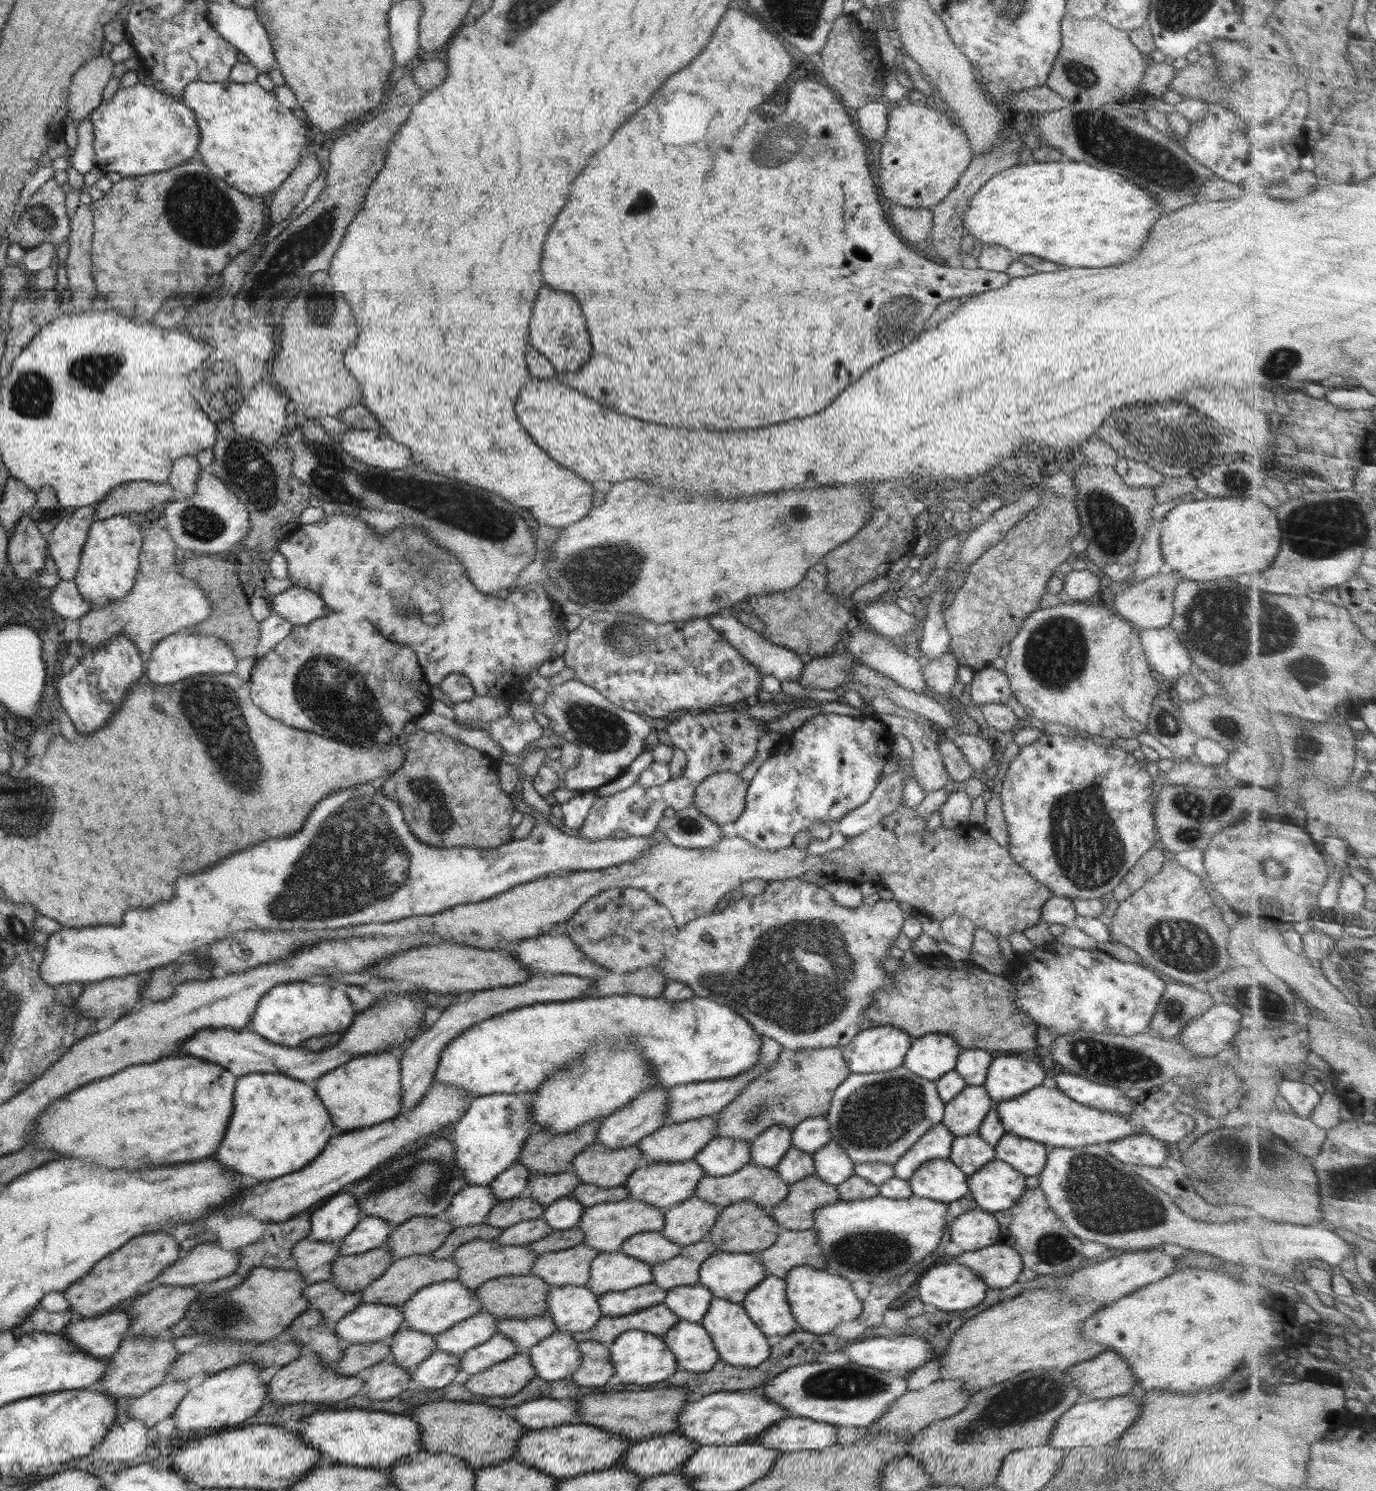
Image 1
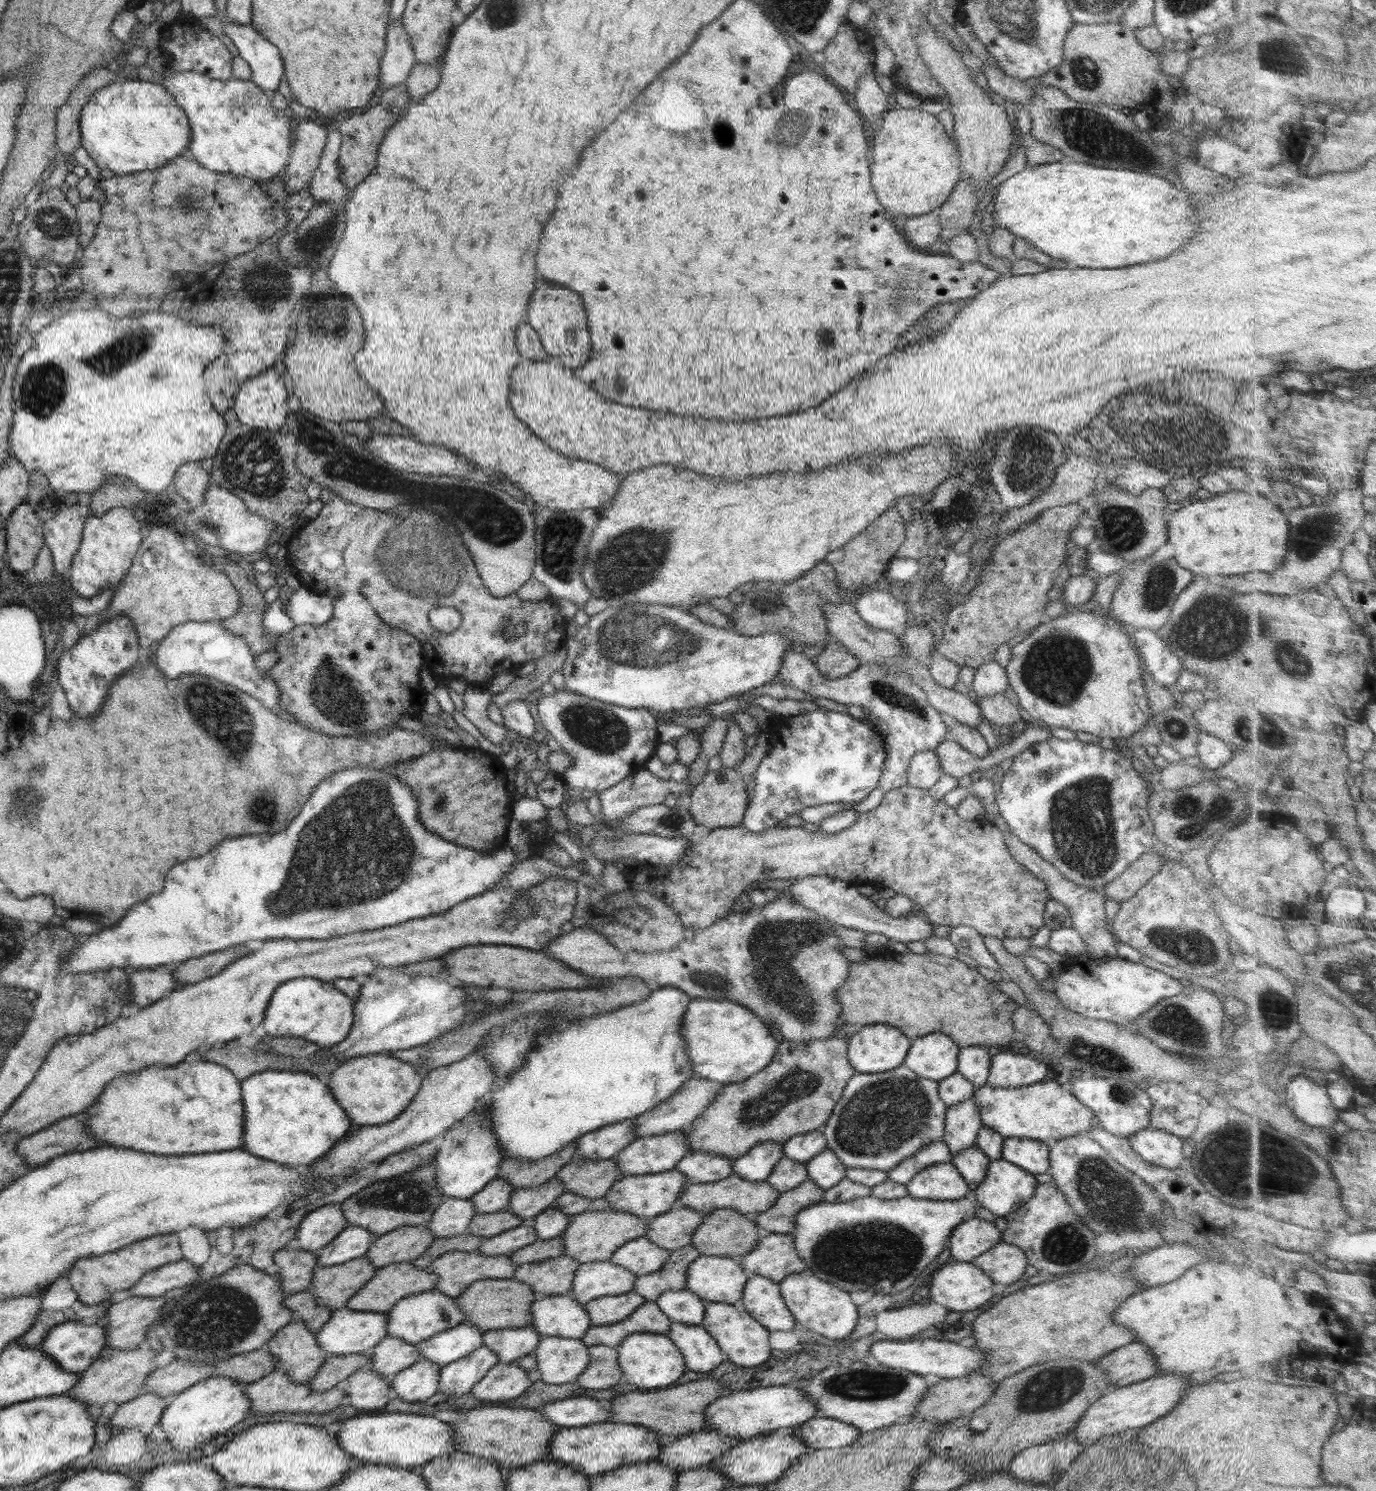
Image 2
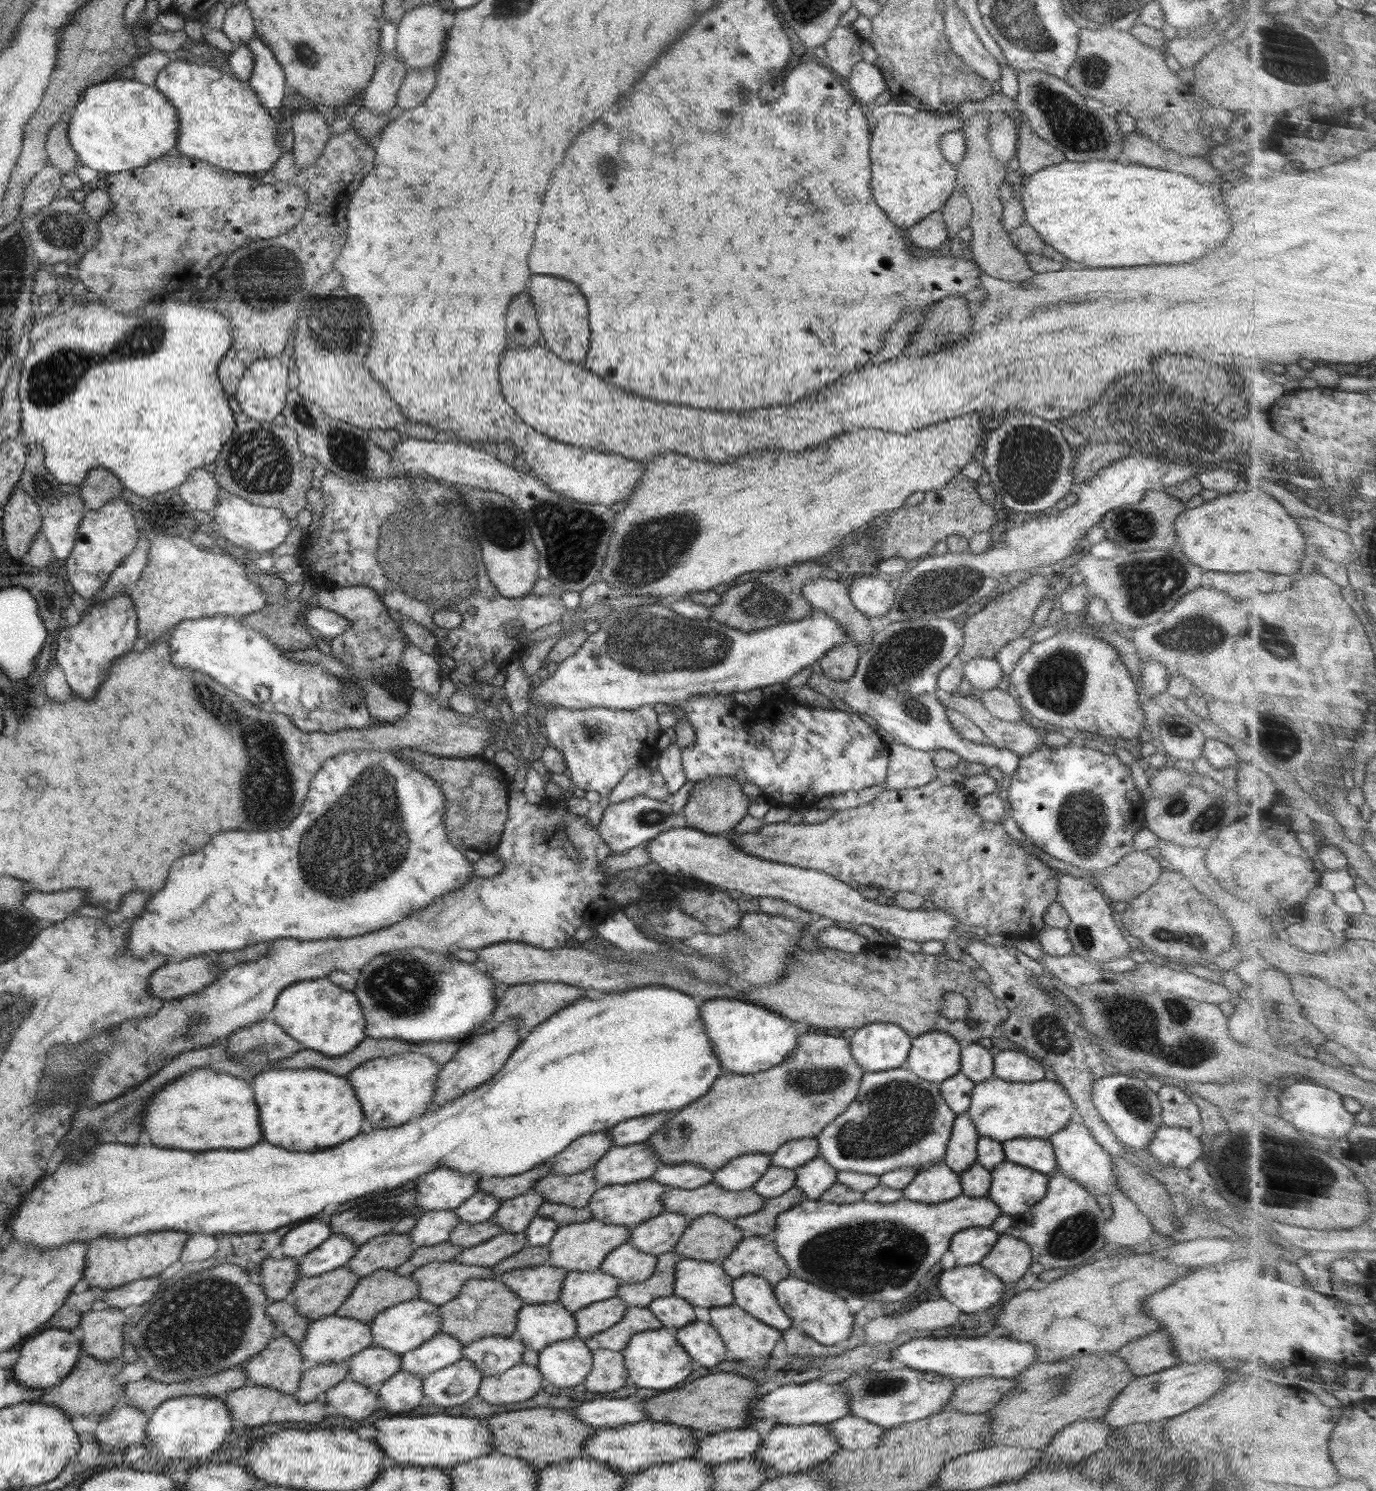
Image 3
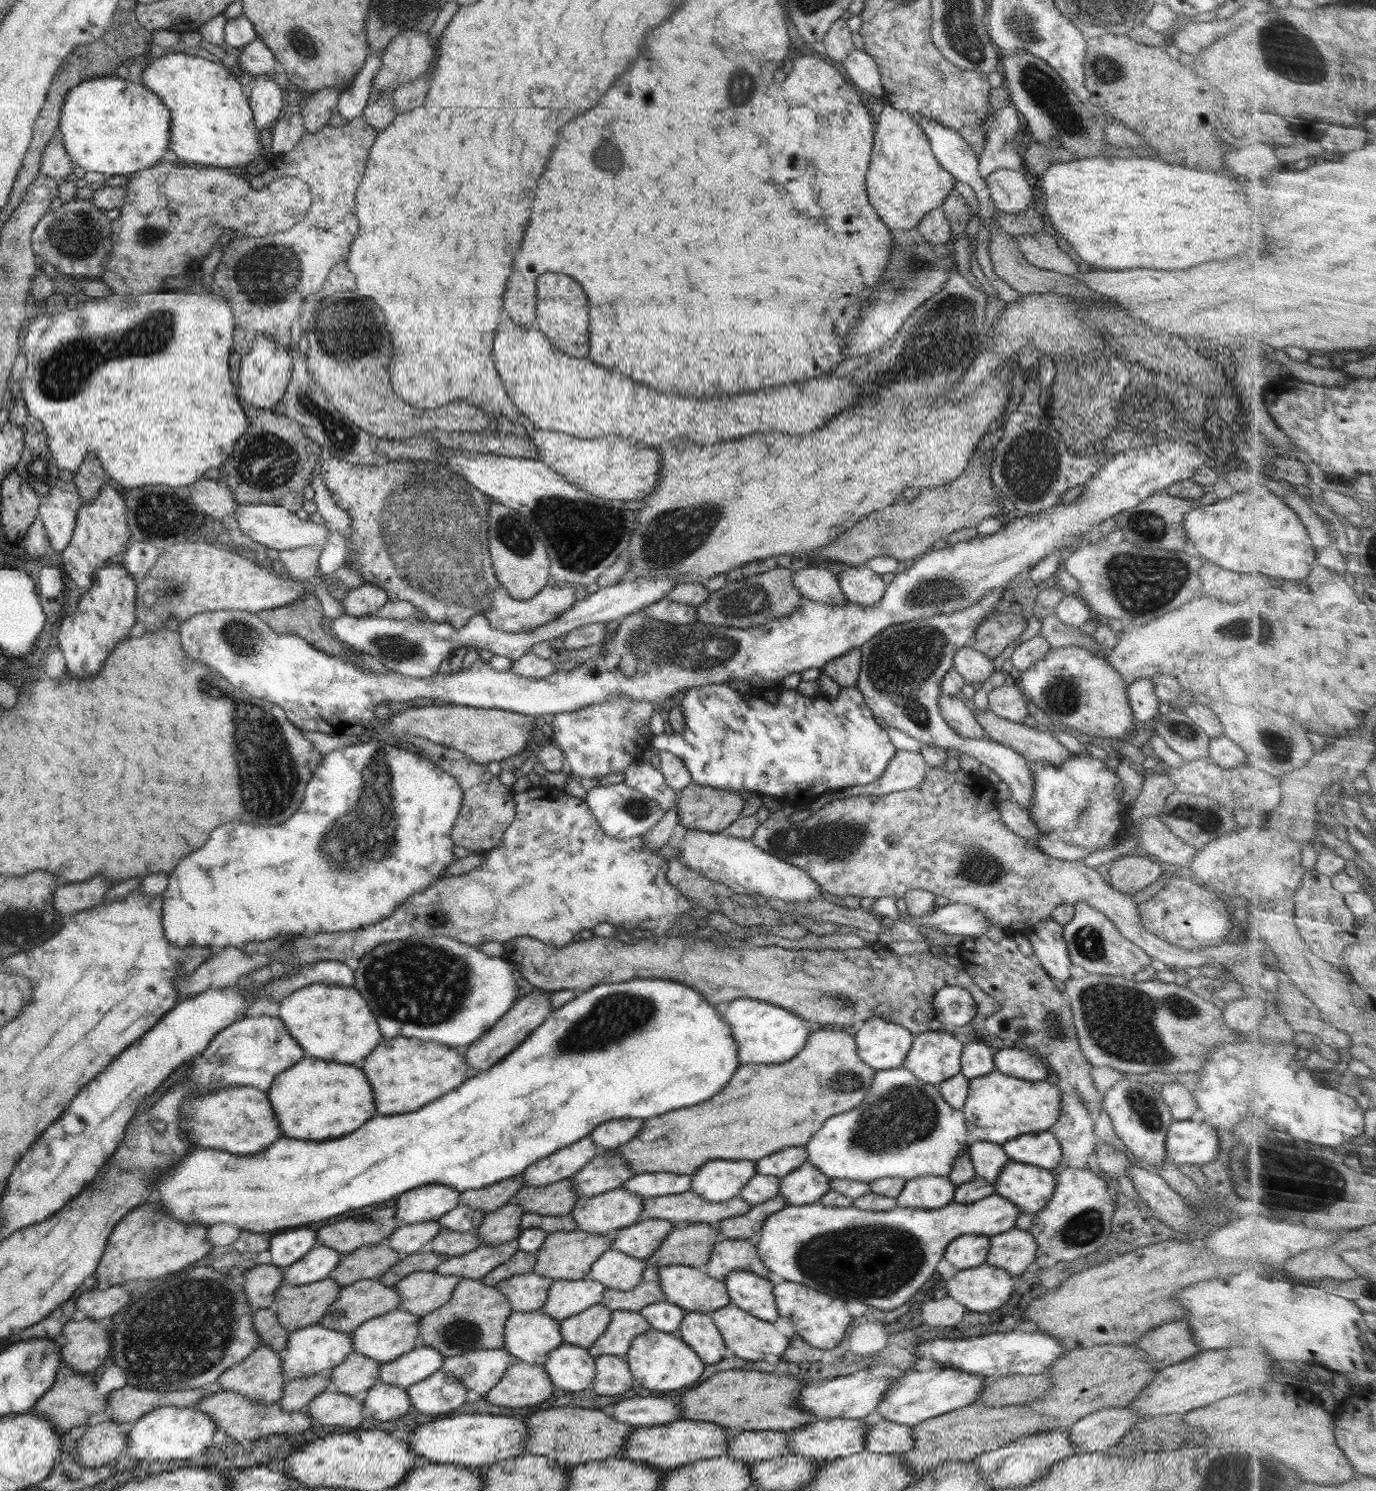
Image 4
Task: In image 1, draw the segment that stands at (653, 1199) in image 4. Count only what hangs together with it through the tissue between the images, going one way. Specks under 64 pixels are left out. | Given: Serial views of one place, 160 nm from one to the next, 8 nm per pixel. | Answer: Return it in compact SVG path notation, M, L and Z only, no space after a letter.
M748 1163L740 1170L727 1175L710 1176L705 1174L698 1181L694 1195L716 1205L719 1209L736 1201L754 1201L758 1206L771 1209L784 1200L788 1191L789 1184L784 1182L783 1178L780 1178L775 1168L771 1169Z

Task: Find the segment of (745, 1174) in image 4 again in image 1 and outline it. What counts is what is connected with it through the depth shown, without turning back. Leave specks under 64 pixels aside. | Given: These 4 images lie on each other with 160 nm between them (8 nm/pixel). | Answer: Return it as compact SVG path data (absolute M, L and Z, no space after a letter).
M772 1125L763 1130L751 1142L751 1162L756 1166L776 1168L780 1159L792 1146L793 1129L784 1125Z

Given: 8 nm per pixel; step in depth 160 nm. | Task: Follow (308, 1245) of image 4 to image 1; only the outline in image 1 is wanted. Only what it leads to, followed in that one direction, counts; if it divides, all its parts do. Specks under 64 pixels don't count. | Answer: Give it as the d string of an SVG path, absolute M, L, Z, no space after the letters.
M338 1192L312 1213L311 1236L315 1241L338 1243L355 1228L361 1215L358 1199L352 1193Z

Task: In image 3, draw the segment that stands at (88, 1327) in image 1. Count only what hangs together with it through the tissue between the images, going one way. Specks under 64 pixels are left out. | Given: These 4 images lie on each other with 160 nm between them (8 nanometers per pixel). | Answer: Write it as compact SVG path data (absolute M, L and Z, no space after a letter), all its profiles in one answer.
M58 1328L46 1330L20 1346L20 1359L10 1366L10 1370L12 1370L18 1384L33 1389L48 1390L68 1377L82 1353L80 1345L82 1342L75 1338L70 1331L58 1330Z

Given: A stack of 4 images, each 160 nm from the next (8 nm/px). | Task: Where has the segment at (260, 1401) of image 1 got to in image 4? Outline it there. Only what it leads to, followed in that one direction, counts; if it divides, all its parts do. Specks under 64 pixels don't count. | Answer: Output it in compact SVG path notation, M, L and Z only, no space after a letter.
M159 1406L154 1410L144 1414L139 1418L127 1434L128 1445L126 1449L132 1450L132 1458L136 1460L144 1460L144 1458L156 1458L156 1460L186 1460L186 1458L194 1458L196 1454L202 1454L210 1444L213 1443L217 1426L208 1414L194 1407L177 1407L177 1406Z

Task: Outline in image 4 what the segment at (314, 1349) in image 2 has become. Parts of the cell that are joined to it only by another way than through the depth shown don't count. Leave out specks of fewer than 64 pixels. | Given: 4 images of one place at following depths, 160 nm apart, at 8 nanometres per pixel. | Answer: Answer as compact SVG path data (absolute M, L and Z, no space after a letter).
M260 1344L242 1362L231 1366L216 1382L224 1391L244 1395L255 1403L272 1404L283 1395L281 1356Z

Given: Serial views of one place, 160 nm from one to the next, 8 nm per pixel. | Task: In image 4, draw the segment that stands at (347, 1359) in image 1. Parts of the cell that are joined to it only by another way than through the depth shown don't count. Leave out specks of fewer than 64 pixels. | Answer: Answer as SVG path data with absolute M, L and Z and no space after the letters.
M323 1372L298 1380L286 1381L282 1398L278 1401L285 1411L307 1412L310 1402L315 1396L330 1389L329 1372Z

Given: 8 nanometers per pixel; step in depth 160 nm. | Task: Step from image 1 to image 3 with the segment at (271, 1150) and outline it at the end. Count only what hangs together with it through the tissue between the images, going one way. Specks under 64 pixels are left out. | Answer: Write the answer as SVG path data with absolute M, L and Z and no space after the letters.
M270 1068L254 1076L251 1084L254 1084L254 1098L260 1110L260 1126L264 1132L262 1138L274 1146L282 1146L292 1152L316 1152L316 1150L338 1146L360 1132L364 1114L346 1078L334 1076L321 1068L302 1068L300 1072L292 1069Z

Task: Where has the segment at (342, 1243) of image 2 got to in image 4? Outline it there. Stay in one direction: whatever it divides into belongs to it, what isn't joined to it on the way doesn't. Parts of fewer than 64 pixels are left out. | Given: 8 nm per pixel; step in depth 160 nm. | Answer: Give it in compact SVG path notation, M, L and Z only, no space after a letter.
M317 1240L312 1250L283 1271L284 1283L296 1286L323 1281L334 1272L340 1257L332 1247Z

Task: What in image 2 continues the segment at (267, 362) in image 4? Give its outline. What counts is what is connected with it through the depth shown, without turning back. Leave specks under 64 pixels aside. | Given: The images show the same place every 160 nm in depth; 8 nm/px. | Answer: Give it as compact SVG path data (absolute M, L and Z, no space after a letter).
M278 364L240 385L234 403L234 412L241 424L266 430L281 430L284 429L288 417L288 398L283 369Z

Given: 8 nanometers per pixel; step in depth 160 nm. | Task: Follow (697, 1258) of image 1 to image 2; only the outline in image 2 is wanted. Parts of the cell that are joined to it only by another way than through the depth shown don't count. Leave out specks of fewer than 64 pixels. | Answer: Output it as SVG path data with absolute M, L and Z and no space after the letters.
M692 1245L671 1251L661 1270L635 1277L632 1291L641 1294L646 1301L655 1302L663 1291L686 1289L688 1267L700 1255Z

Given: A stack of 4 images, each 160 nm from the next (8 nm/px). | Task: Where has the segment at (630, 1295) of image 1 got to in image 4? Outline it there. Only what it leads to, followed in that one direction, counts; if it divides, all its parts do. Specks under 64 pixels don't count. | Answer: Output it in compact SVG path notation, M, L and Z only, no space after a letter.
M601 1302L559 1322L560 1336L564 1344L572 1344L586 1350L600 1338L610 1323L612 1311Z

